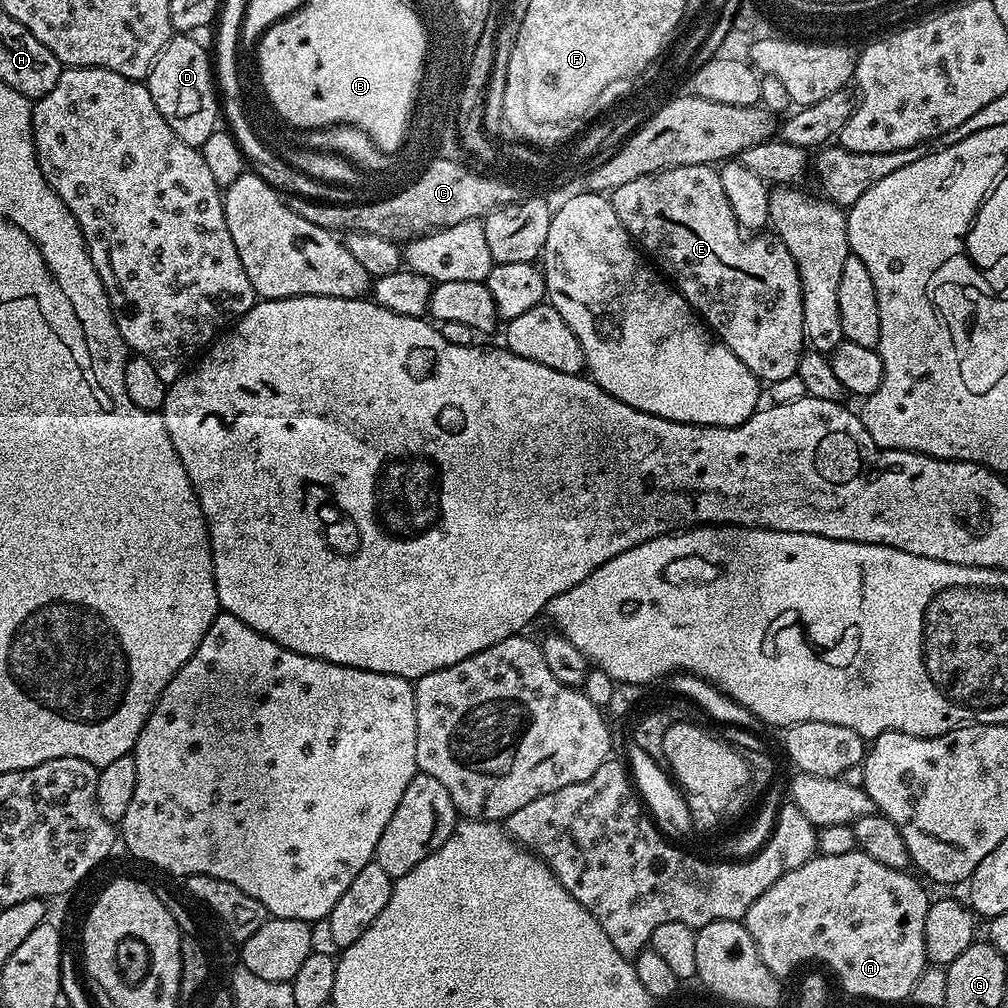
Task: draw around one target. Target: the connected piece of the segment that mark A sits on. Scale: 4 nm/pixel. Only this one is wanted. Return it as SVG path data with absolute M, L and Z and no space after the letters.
M859 850L850 854L834 854L833 856L817 854L812 859L807 860L802 866L798 866L798 870L790 870L786 874L782 874L782 878L778 878L778 882L774 882L774 886L770 886L770 890L766 890L750 906L742 923L747 928L750 938L754 938L754 946L758 946L758 954L762 958L762 962L766 962L766 966L778 978L784 978L784 975L795 964L800 964L803 960L821 960L829 968L827 971L838 981L839 987L844 987L843 991L852 998L865 996L868 1000L907 1001L912 995L914 982L924 973L925 967L929 963L926 946L924 945L924 927L926 926L926 914L928 913L928 905L930 903L930 896L924 893L923 886L919 884L921 881L915 875L912 875L912 877L907 876L908 874L907 871L899 868L882 866L882 862L874 862L874 858L870 858L865 852Z

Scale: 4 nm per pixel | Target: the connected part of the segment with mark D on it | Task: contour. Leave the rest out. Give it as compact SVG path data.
M176 34L169 40L167 46L158 54L158 58L154 62L154 66L148 72L148 79L146 81L148 89L150 90L150 98L154 98L154 106L158 106L158 110L162 114L162 118L166 118L166 122L170 126L170 130L174 130L174 134L178 134L178 138L182 138L182 142L186 142L191 148L200 148L206 142L206 138L210 138L210 134L217 131L218 124L216 124L216 116L218 120L218 88L214 83L214 67L213 61L210 59L209 49L203 48L198 41L192 40L191 35L188 34Z

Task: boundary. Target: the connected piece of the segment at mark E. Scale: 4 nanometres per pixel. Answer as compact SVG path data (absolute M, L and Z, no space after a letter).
M679 164L676 168L662 168L618 186L610 199L633 241L655 261L659 271L687 298L693 312L719 340L746 362L757 380L771 382L796 376L800 354L806 348L798 266L790 250L775 235L745 235L734 218L726 190L722 190L719 171L713 165Z

